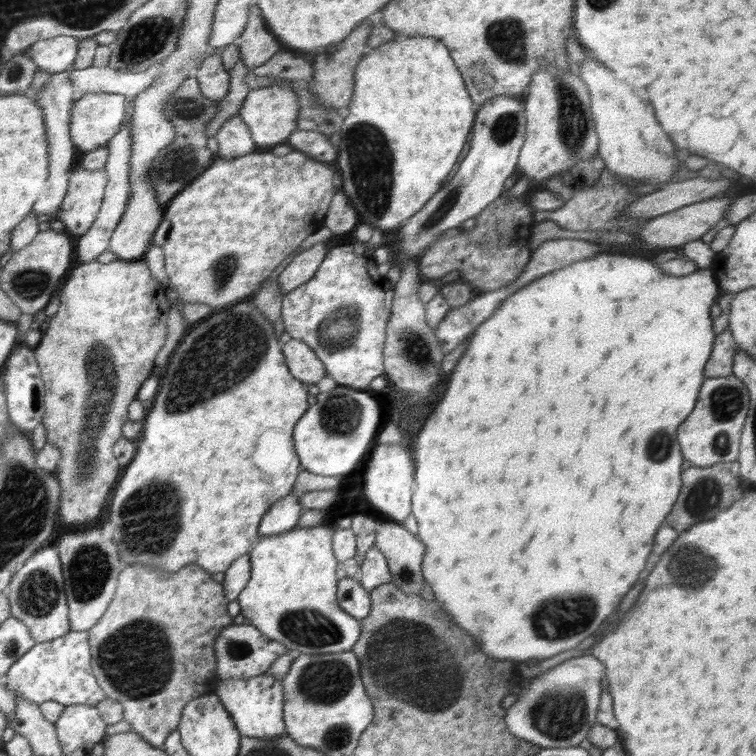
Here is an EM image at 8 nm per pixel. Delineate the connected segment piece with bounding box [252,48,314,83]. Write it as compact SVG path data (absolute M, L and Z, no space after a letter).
M284 48L268 60L264 65L252 70L254 75L276 77L288 81L312 80L314 74L311 60L290 52Z

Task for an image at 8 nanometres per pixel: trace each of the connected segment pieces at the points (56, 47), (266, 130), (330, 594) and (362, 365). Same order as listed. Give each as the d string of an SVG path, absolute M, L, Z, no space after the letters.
M57 36L38 41L29 47L27 53L38 70L51 74L74 68L73 63L76 61L79 44L81 44L80 39Z
M270 86L270 88L251 89L244 99L237 114L248 126L255 148L268 150L276 144L283 144L286 138L297 129L297 120L300 112L301 99L288 86Z
M320 524L315 528L300 529L294 528L289 532L277 535L276 537L262 537L256 547L246 555L247 561L250 562L250 580L244 587L244 590L238 595L237 601L241 606L241 614L245 616L246 623L255 626L270 640L275 640L286 646L286 650L298 651L299 654L334 654L338 652L352 651L352 646L358 642L361 634L361 619L355 619L338 605L338 597L336 597L336 584L338 584L338 575L336 568L338 561L333 553L333 530L328 525Z
M346 242L326 253L308 282L283 296L284 331L306 342L338 385L367 390L374 378L384 375L382 350L392 300L393 285L380 275L373 258L358 257Z

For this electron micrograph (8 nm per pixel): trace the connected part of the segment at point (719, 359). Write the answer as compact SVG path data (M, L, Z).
M727 327L714 341L710 358L705 366L705 378L728 378L734 366L736 341Z

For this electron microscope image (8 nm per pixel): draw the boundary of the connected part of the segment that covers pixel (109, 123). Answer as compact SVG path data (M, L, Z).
M88 93L78 97L72 108L69 133L73 145L83 153L98 149L100 146L107 146L122 128L122 121L125 120L125 105L127 98L123 94L114 93Z

